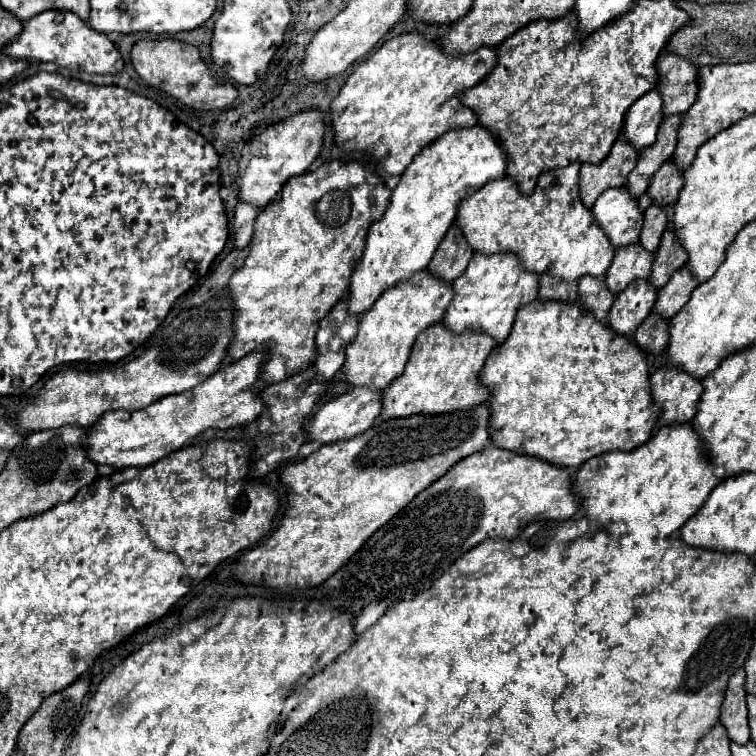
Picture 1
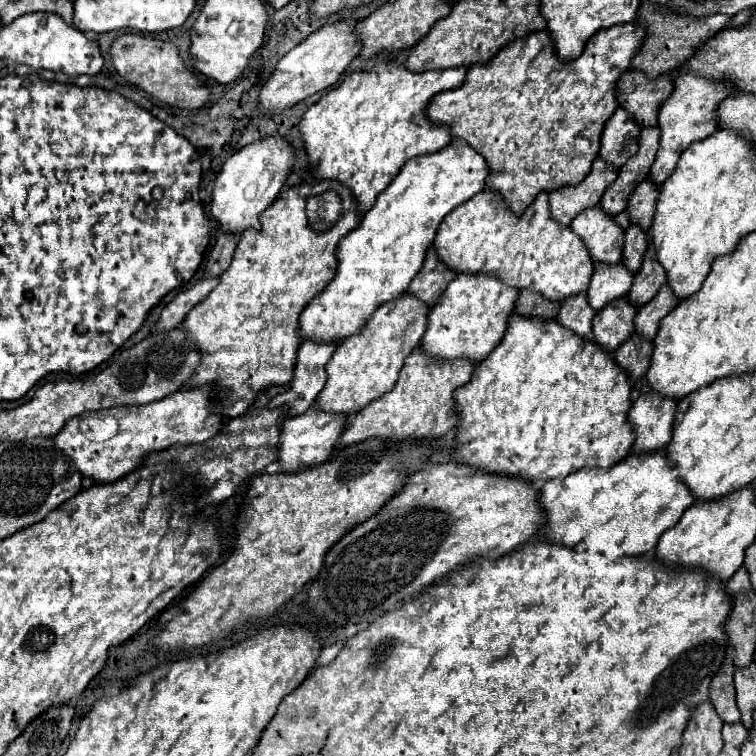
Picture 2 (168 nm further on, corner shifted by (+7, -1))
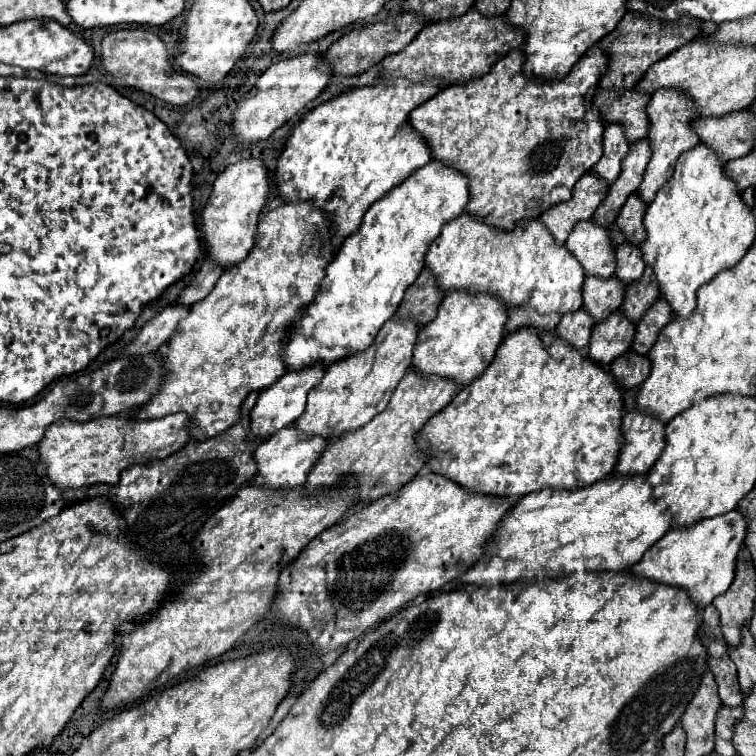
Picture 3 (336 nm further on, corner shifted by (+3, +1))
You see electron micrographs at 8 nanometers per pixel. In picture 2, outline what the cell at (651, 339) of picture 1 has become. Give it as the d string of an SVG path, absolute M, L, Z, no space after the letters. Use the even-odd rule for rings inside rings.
M632 335L628 341L624 341L614 351L614 361L632 377L638 379L646 375L650 367L650 355L652 355L652 343L646 341L640 335Z

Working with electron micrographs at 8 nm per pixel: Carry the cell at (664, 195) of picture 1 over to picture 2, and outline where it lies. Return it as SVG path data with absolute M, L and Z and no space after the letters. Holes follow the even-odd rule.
M642 181L636 191L632 193L632 199L628 199L628 217L630 223L638 225L644 233L650 229L652 225L652 215L656 209L656 197L658 197L658 185L654 185L652 181Z

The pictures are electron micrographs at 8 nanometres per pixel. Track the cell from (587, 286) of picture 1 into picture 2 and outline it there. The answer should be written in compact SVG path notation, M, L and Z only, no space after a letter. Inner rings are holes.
M576 295L572 299L566 299L558 311L556 321L560 321L564 327L580 335L582 339L590 339L592 335L592 319L594 319L592 307L588 307L586 295Z

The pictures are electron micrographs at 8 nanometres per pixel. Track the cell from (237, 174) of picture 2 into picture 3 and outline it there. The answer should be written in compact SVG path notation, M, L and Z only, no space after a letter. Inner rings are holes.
M248 157L240 159L226 167L212 185L212 195L202 211L202 235L206 241L206 249L214 261L224 267L238 263L248 255L256 239L256 225L270 195L270 181L268 181L268 167L262 159Z

